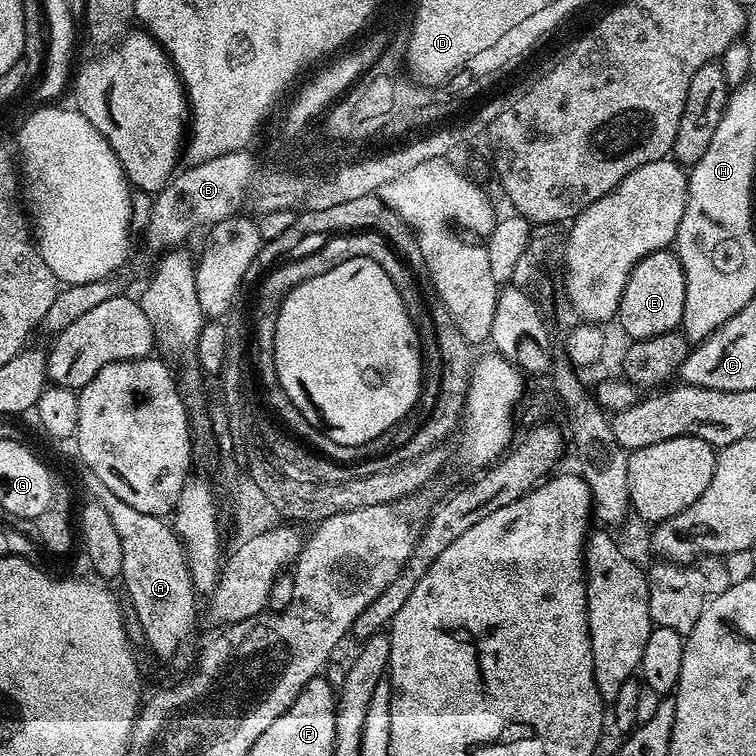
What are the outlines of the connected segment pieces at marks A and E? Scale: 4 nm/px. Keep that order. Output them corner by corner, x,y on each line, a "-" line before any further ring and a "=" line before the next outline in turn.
85,471
83,475
84,488
92,495
89,497
100,504
106,514
110,514
118,542
122,542
122,570
119,579
124,580
128,600
136,611
136,620
140,623
149,646
156,651
156,656
162,663
169,664
174,671
180,672
176,674
187,673
194,660
191,636
196,628
198,593
192,585
184,543
165,517
134,510
134,506
122,502
122,498
118,498
118,494
114,494
114,490
110,490
110,486
102,482
102,478
89,471
=
675,251
655,252
634,266
626,282
626,290
622,290
618,321
632,340
654,338
654,334
674,332
681,327
685,306
686,274
682,270
682,262

